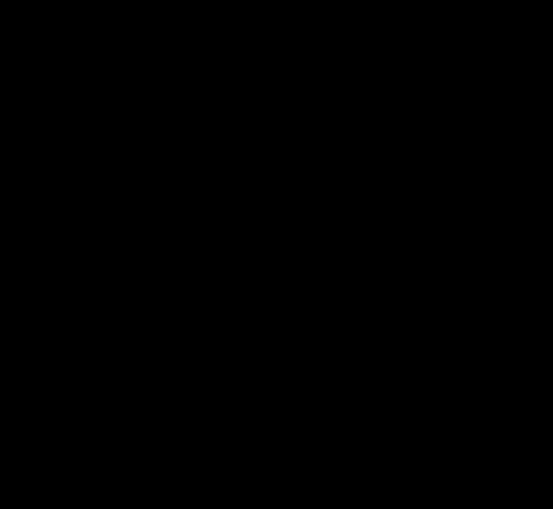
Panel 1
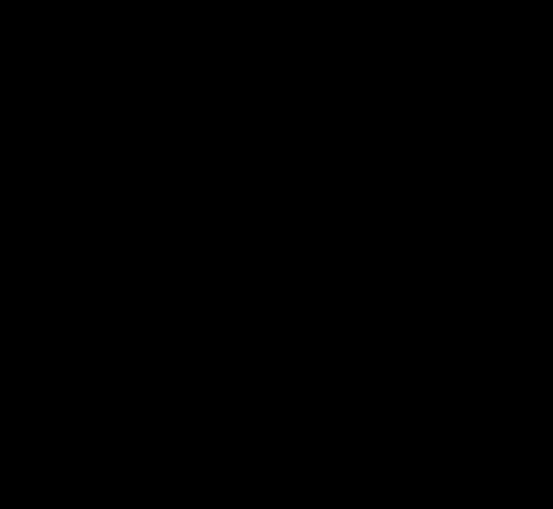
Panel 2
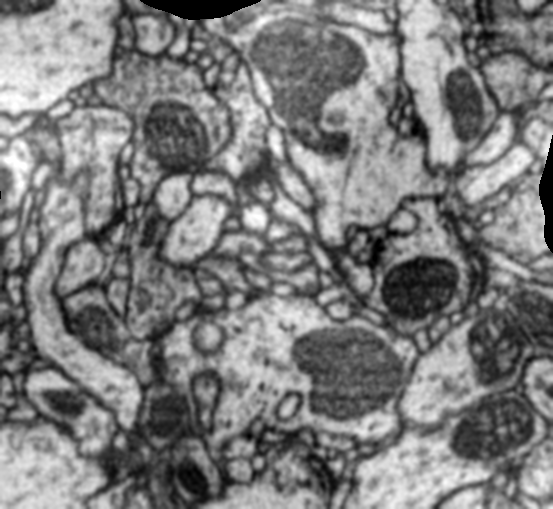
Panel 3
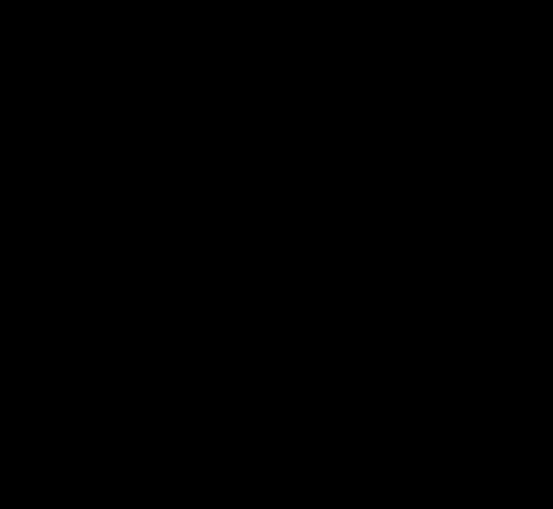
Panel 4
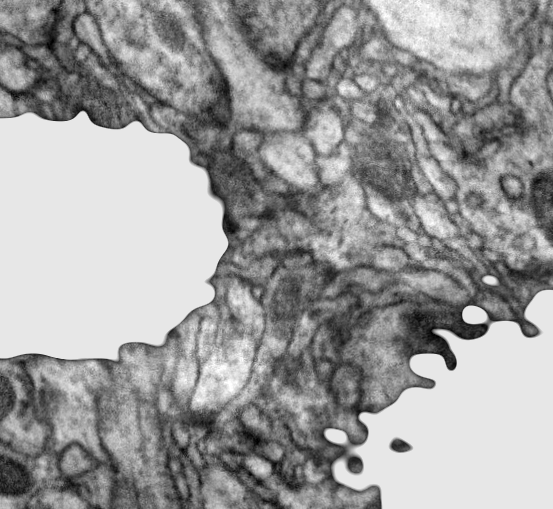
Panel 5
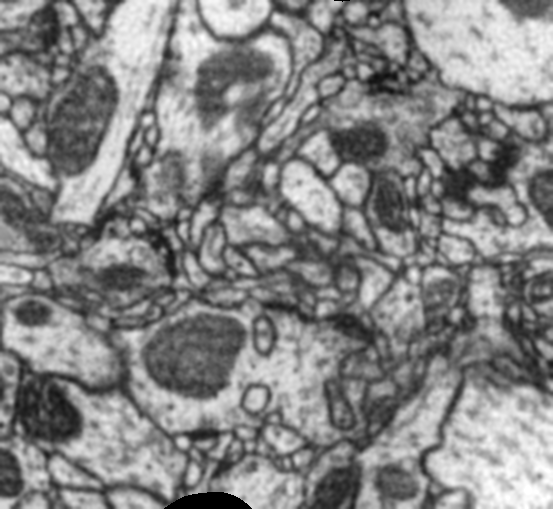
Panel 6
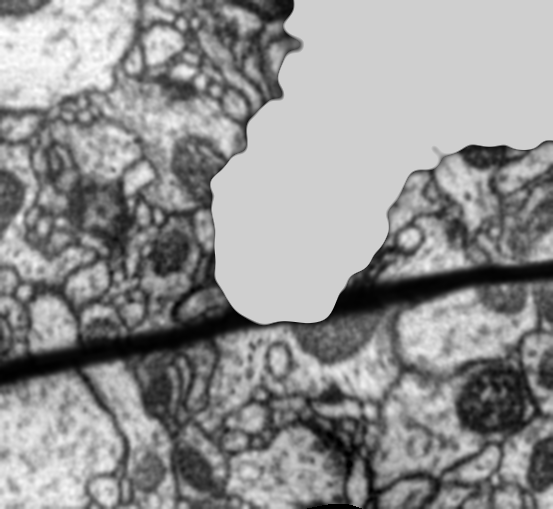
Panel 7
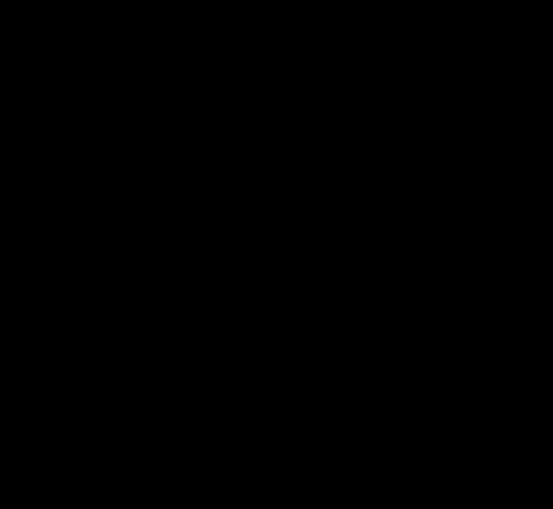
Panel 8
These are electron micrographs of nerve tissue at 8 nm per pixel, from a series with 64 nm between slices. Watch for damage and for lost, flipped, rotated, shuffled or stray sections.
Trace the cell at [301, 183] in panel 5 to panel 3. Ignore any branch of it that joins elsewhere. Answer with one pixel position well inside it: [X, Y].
[192, 237]

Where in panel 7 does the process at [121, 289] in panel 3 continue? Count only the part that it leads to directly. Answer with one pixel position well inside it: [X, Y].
[132, 313]

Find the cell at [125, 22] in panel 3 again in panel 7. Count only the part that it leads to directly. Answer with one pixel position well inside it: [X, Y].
[134, 65]

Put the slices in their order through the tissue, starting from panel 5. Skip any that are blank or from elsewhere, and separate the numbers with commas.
5, 6, 7, 3

